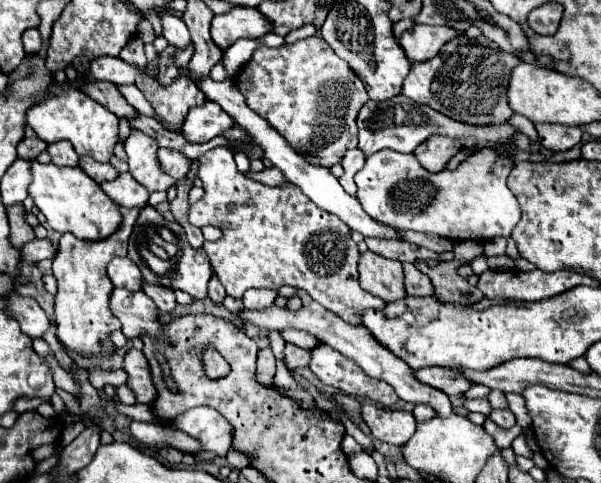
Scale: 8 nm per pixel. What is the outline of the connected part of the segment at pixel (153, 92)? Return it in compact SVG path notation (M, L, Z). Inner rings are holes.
M140 76L134 84L160 116L162 126L172 132L182 126L190 108L202 106L206 102L204 94L184 76L178 76L172 86L160 86L150 76Z

